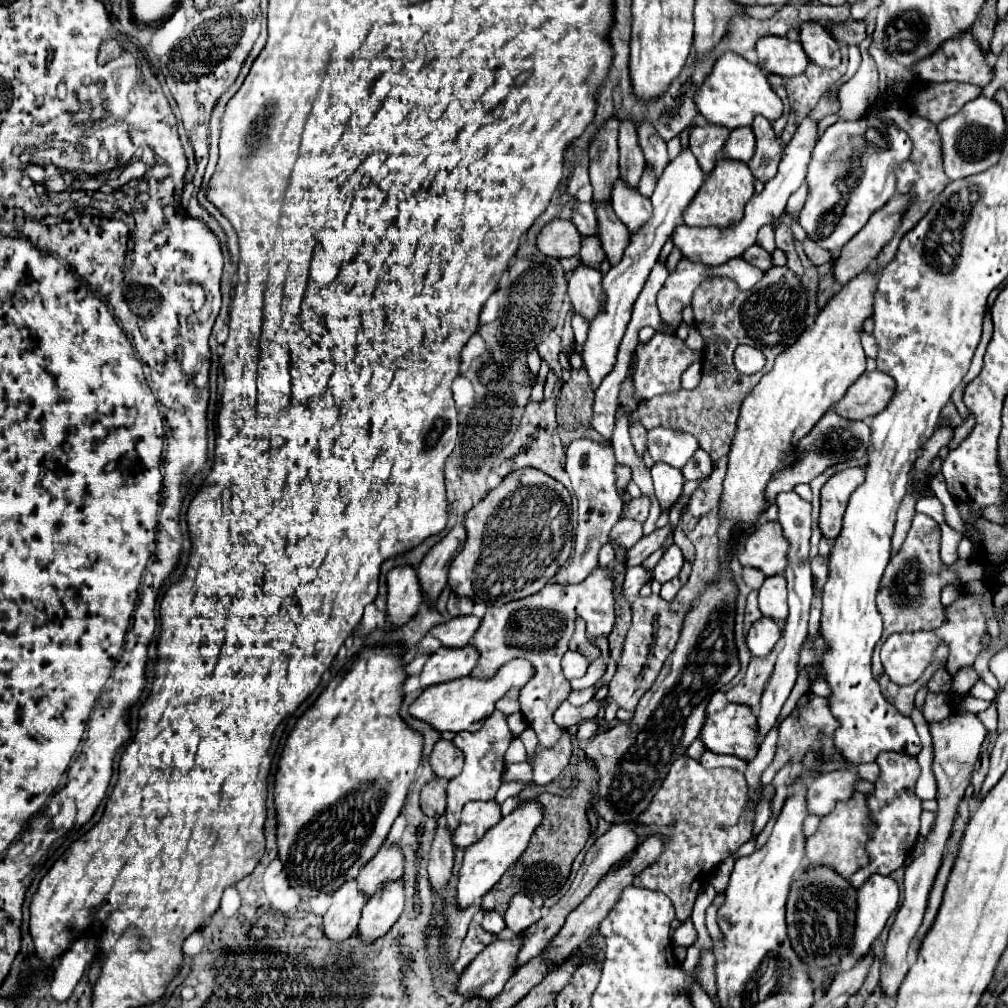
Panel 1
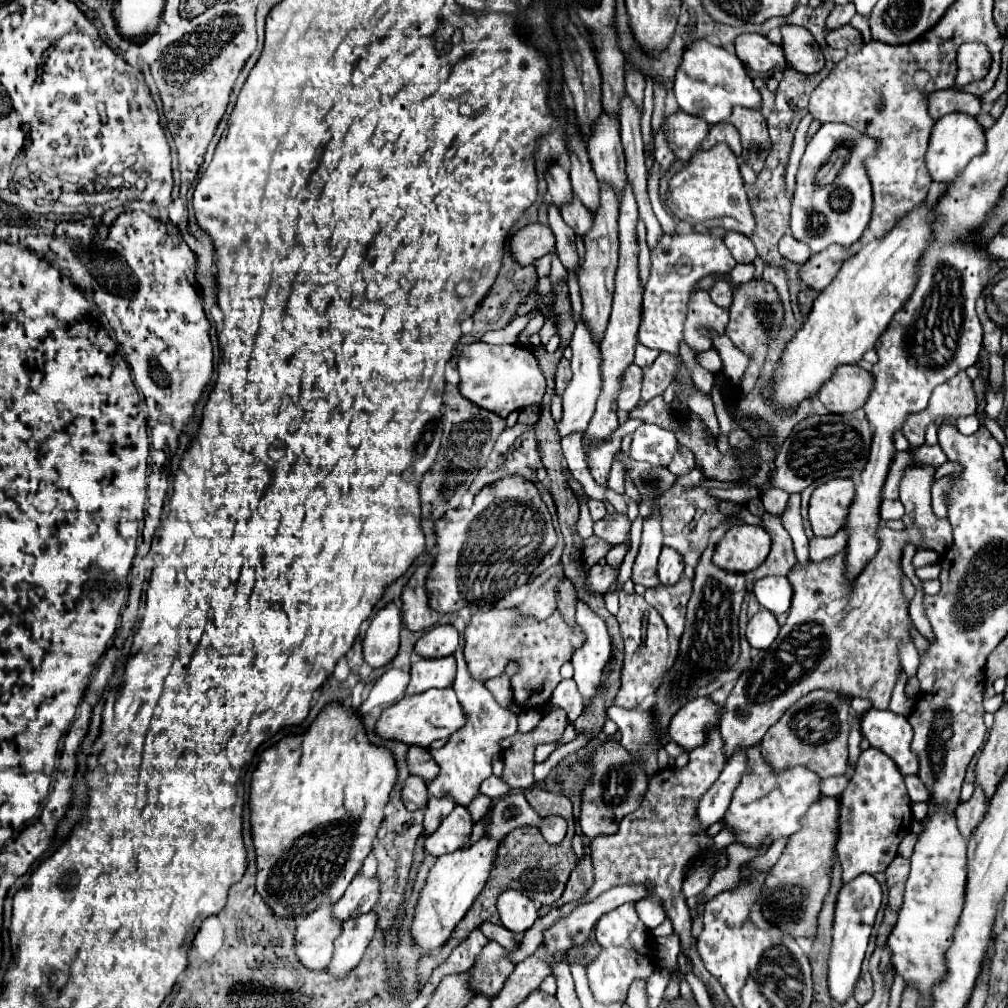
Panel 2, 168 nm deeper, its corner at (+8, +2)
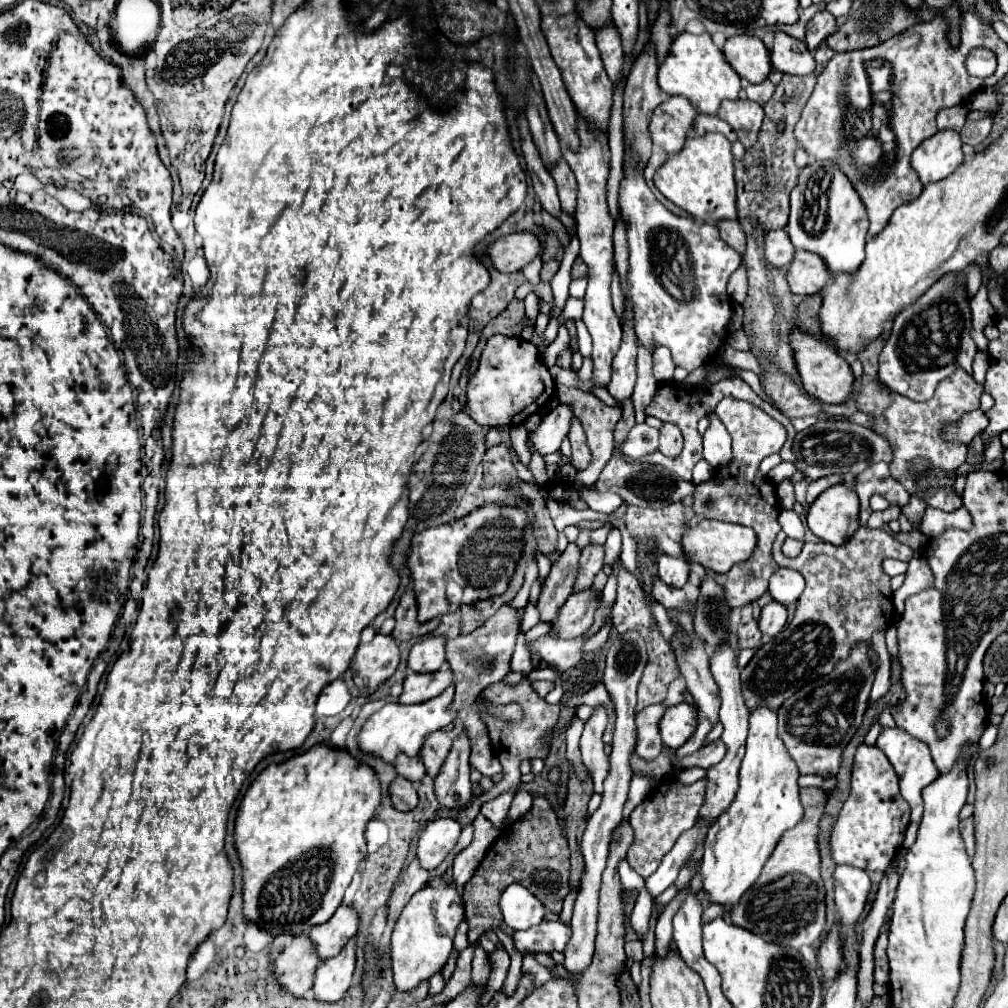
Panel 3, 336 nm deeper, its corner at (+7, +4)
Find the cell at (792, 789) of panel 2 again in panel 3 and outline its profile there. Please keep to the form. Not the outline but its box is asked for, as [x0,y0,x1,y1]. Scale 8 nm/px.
[702,707,804,915]

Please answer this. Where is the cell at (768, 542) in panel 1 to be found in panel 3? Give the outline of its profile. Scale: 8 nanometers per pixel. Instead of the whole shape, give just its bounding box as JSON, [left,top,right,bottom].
[682,519,756,573]

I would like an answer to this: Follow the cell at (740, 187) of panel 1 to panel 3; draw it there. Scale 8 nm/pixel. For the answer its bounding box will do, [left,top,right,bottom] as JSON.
[654,133,736,221]

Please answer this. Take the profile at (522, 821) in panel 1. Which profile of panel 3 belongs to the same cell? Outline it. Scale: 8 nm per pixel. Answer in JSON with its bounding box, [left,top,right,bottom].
[392,877,464,993]

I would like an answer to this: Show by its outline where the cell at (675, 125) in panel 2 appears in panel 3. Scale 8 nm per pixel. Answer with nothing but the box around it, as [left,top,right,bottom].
[648,95,696,155]

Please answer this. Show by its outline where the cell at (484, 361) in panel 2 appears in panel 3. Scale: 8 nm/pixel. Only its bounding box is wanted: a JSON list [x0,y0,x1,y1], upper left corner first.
[468,335,556,427]

